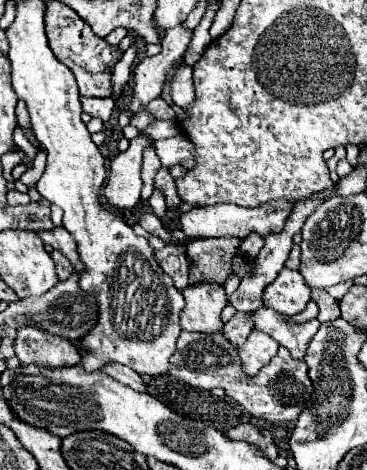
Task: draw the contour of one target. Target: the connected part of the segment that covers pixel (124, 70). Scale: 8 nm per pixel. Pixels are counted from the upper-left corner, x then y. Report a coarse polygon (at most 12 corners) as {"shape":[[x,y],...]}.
{"shape":[[137,43],[123,53],[113,69],[113,97],[131,77]]}

